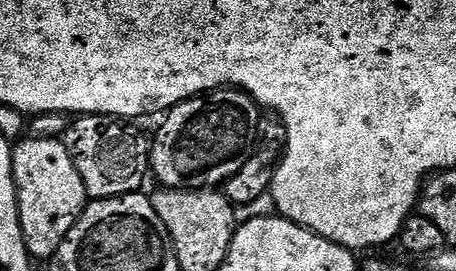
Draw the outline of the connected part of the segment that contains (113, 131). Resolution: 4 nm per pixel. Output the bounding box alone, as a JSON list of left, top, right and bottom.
[63,114,151,199]

